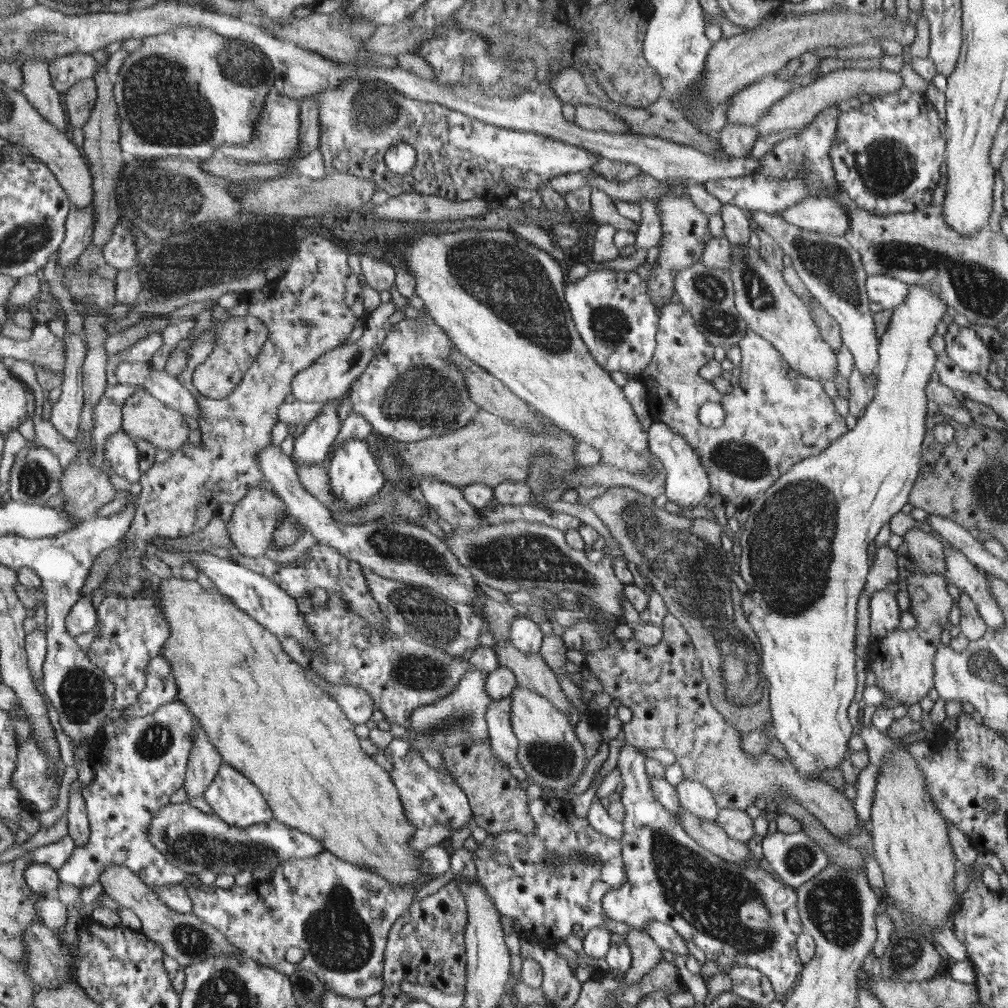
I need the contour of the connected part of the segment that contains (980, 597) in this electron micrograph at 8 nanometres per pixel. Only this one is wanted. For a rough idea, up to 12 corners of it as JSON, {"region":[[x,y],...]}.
{"region":[[945,543],[947,583],[966,594],[987,629],[1006,623],[987,576]]}

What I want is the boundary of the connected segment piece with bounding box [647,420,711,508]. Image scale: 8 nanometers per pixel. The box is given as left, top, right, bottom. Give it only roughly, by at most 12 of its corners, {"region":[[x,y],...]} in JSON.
{"region":[[654,422],[648,446],[666,474],[666,496],[686,508],[711,492],[684,436]]}

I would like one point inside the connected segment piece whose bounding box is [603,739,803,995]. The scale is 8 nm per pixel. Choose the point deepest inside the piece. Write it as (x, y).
(738, 914)

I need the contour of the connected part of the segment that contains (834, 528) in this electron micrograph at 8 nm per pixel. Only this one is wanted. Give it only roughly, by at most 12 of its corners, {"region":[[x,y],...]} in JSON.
{"region":[[910,285],[872,403],[749,505],[743,608],[806,778],[853,743],[857,605],[909,502],[930,338]]}

